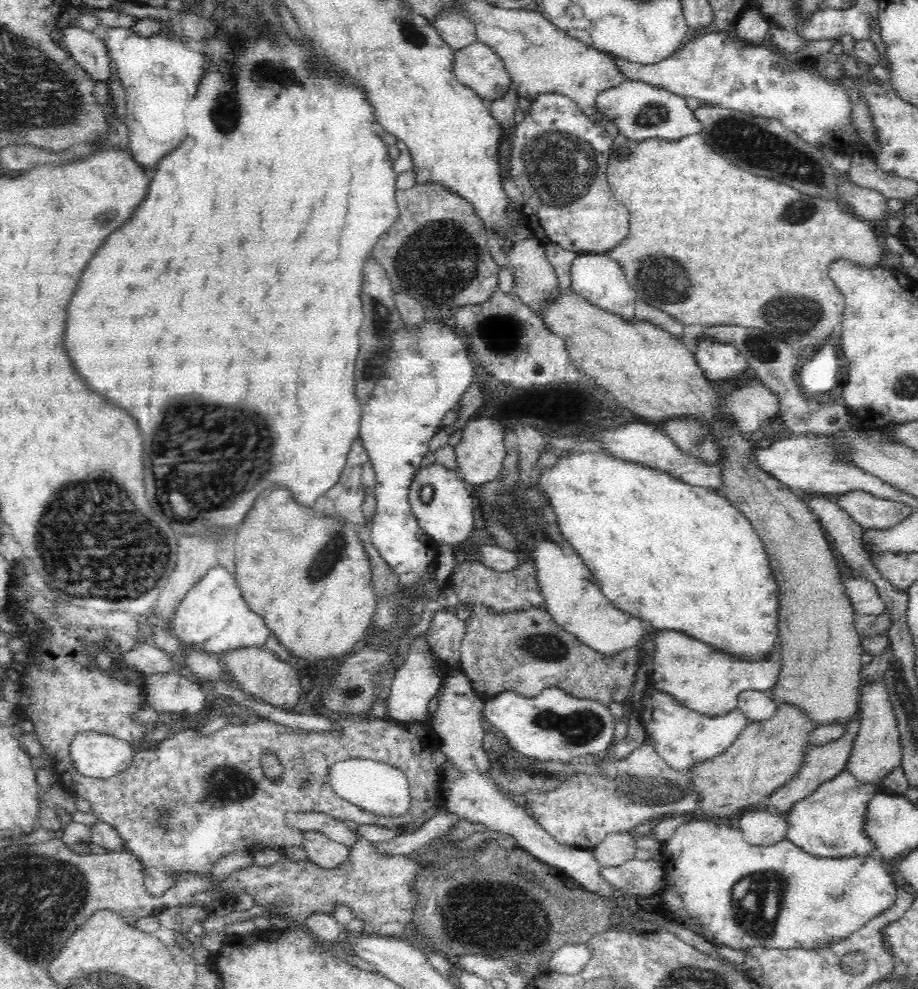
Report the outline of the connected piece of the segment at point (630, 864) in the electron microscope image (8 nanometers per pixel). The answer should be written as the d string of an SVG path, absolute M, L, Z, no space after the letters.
M636 858L608 868L601 867L600 875L616 889L630 895L652 897L660 895L665 884L662 860L638 860Z

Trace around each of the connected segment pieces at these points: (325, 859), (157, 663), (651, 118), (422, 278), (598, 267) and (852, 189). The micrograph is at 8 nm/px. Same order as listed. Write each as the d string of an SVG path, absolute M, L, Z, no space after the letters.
M304 831L301 846L310 862L328 869L340 866L348 858L350 850L346 844L334 842L315 831Z
M146 633L139 638L130 652L123 655L127 668L135 670L142 676L172 672L174 668L170 659L171 655L155 646Z
M626 81L618 86L607 88L596 97L595 107L598 117L614 122L619 133L626 139L633 140L633 142L639 143L654 138L675 141L702 132L702 124L698 122L693 111L686 105L685 98L642 81Z
M416 183L409 189L398 189L395 197L399 207L398 220L376 242L370 254L384 268L393 292L408 293L416 297L424 306L446 304L458 308L486 302L499 288L501 268L490 255L488 233L472 205L465 198L450 193L440 183Z
M580 252L578 258L574 258L570 273L572 274L571 289L582 296L590 304L607 310L616 316L620 316L628 322L635 320L636 293L626 280L624 270L616 260L605 254L596 252Z
M846 173L837 178L838 203L850 205L854 215L863 221L886 220L891 216L887 211L888 198L877 190L860 188L860 185L852 183L850 173Z

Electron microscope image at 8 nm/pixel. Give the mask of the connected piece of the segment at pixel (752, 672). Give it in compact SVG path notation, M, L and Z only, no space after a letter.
M678 630L662 632L656 638L652 655L650 689L664 692L676 702L680 702L680 705L702 715L723 716L737 708L740 692L770 692L776 686L781 664L780 656L768 654L762 660L738 659Z

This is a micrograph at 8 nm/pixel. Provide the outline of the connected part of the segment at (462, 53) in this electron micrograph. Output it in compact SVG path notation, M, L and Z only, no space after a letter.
M480 41L455 52L453 71L460 84L471 88L482 100L500 100L510 89L510 74L492 47Z

